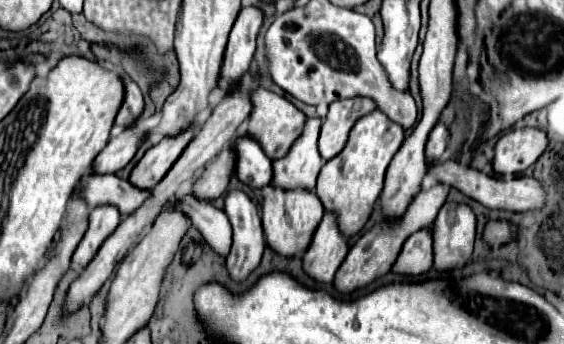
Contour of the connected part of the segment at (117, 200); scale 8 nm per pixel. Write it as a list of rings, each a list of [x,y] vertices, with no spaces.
[[[99,175],[87,181],[87,201],[91,201],[91,209],[101,205],[103,201],[111,201],[111,205],[119,205],[121,213],[135,213],[147,199],[151,197],[149,189],[139,189],[129,181],[119,179],[117,175]]]

